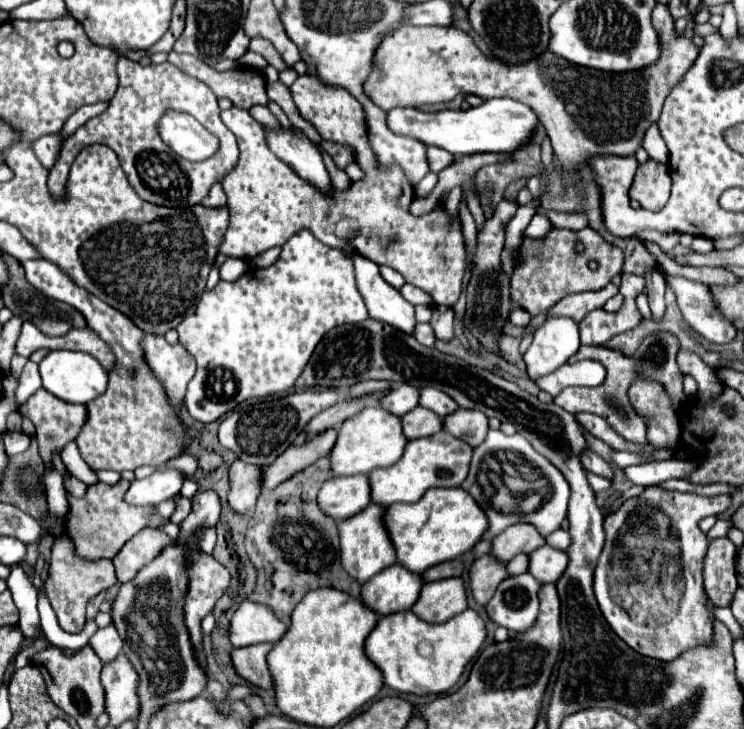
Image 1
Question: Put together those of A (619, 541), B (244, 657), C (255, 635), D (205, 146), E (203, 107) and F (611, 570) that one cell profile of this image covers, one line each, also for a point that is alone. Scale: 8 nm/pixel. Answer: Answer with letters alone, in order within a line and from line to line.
A F
B
C
D
E

